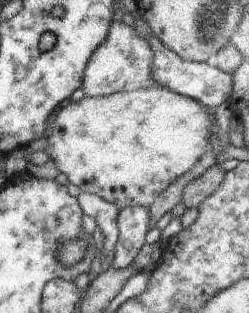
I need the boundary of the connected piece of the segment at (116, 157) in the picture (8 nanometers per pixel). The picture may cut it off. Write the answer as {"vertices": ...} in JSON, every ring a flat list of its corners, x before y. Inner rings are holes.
{"vertices":[[154,86,153,88,125,91,104,97,85,96,77,102,66,102,54,112,46,133,48,141,45,152,55,162,59,172,65,174,70,182,79,188,81,193,93,193,100,196,103,200,115,204,119,210,127,207,150,207,157,195,160,195,170,184,175,183,179,177,183,177,202,160,210,144,209,138,216,131,211,111,200,102,181,96,167,87]]}

